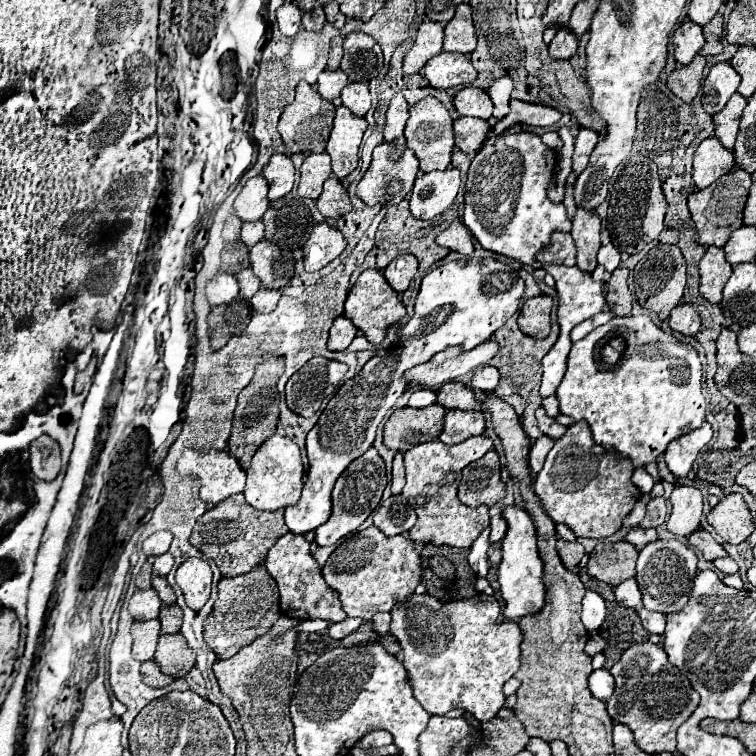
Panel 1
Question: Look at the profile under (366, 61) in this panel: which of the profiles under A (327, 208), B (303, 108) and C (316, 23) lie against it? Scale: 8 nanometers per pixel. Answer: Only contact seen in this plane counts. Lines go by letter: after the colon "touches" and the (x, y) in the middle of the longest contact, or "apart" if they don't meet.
A: apart
B: apart
C: apart

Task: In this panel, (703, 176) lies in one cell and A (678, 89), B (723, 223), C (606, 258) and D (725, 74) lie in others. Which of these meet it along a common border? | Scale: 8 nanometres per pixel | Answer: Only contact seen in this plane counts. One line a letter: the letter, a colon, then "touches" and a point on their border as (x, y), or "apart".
A: apart
B: touches (716, 180)
C: apart
D: apart

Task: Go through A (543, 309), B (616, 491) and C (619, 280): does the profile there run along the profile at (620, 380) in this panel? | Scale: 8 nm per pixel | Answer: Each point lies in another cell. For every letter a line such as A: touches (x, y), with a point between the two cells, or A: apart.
A: apart
B: touches (605, 446)
C: touches (621, 316)

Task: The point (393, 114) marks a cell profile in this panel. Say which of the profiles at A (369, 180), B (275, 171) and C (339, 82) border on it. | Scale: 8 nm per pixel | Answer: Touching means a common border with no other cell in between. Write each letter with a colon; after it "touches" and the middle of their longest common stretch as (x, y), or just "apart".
A: touches (393, 139)
B: apart
C: apart

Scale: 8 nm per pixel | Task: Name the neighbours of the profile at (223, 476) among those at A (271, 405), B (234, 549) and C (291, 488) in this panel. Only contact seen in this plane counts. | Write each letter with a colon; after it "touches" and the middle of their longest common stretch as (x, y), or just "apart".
A: touches (236, 459)
B: touches (227, 498)
C: touches (245, 481)

